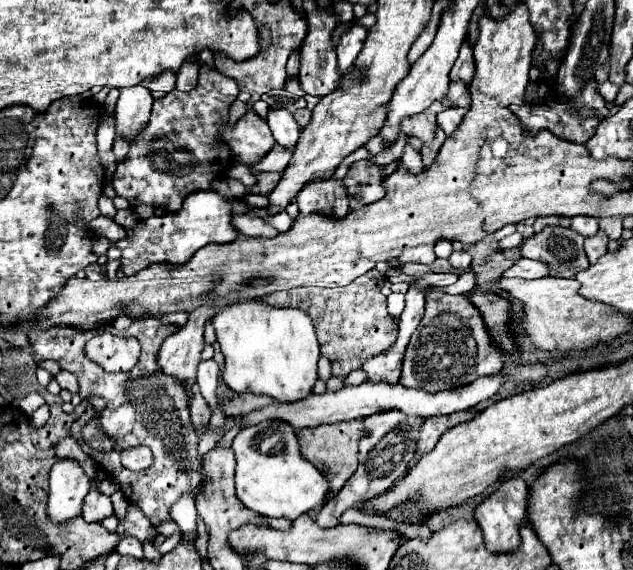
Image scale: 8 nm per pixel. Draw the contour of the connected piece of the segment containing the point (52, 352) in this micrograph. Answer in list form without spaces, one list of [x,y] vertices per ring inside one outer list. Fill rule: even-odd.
[[[136,317],[132,319],[132,325],[128,327],[128,335],[136,337],[142,345],[142,355],[138,363],[128,373],[106,373],[100,369],[98,363],[90,361],[84,353],[84,345],[96,335],[96,329],[80,331],[76,327],[52,327],[52,329],[40,329],[34,325],[30,329],[28,341],[32,347],[32,353],[42,359],[54,359],[60,363],[62,369],[74,373],[80,383],[80,397],[102,397],[106,401],[106,407],[100,415],[104,431],[114,437],[116,449],[110,453],[98,453],[96,449],[90,449],[84,443],[84,453],[94,459],[94,463],[108,473],[108,477],[120,487],[124,497],[138,505],[144,515],[152,521],[154,527],[162,525],[170,519],[170,507],[186,493],[198,495],[202,489],[204,473],[202,473],[202,457],[198,453],[198,435],[190,423],[190,411],[188,411],[188,393],[186,387],[180,385],[170,375],[162,373],[158,365],[158,345],[154,345],[154,339],[162,339],[162,325],[156,317]],[[146,445],[154,451],[154,463],[140,471],[128,471],[124,465],[120,465],[120,455],[116,451],[124,451],[130,447]]]

